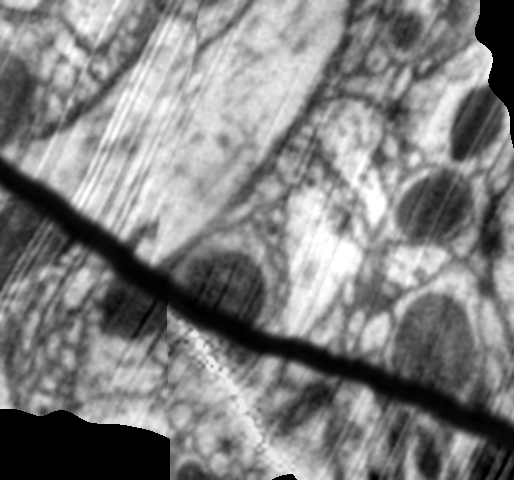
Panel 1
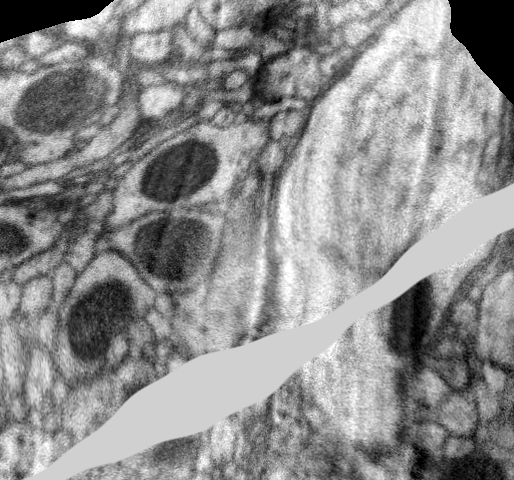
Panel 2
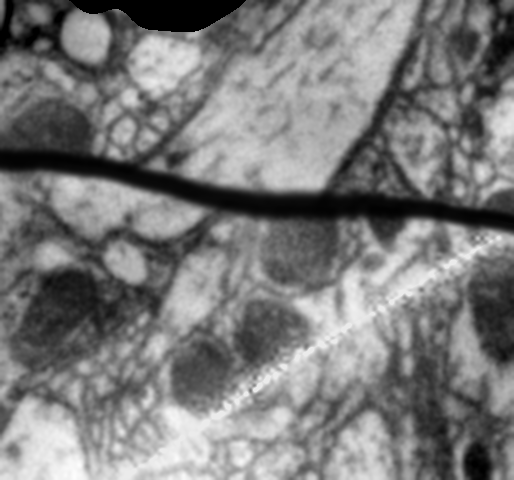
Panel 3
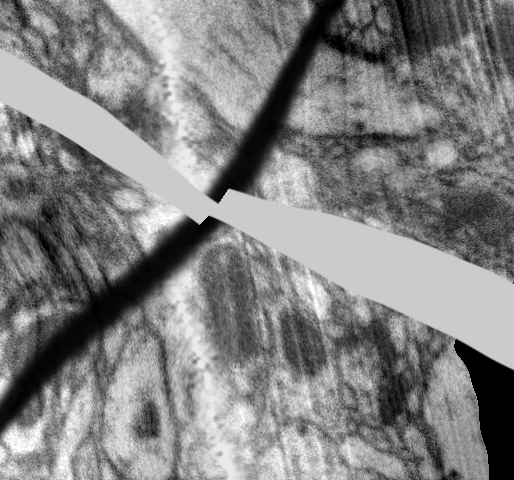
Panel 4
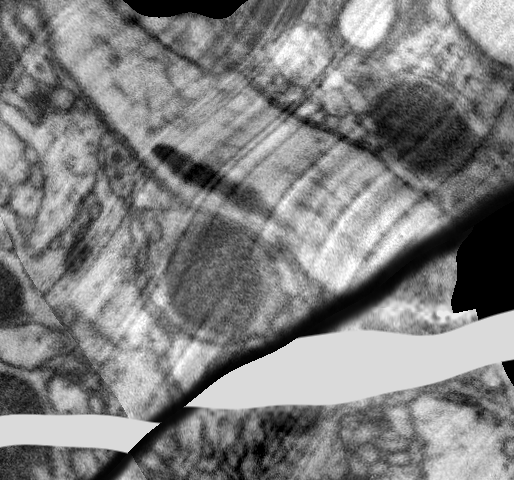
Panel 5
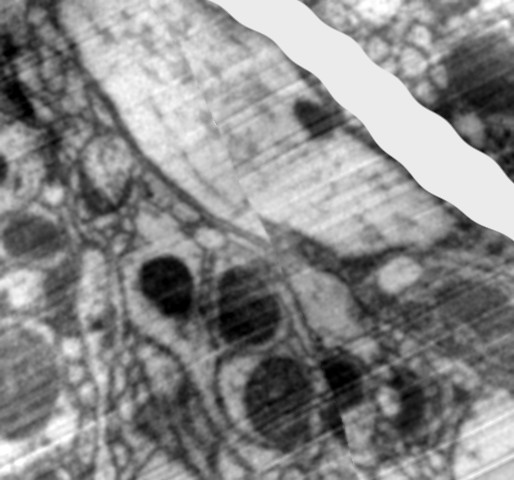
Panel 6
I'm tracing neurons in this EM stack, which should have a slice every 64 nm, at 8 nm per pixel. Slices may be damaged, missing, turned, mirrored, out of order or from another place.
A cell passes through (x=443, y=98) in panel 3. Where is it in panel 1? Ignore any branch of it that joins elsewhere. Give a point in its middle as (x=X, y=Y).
(x=376, y=88)

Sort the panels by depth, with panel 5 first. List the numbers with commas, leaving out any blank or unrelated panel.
5, 1, 3, 6, 4, 2

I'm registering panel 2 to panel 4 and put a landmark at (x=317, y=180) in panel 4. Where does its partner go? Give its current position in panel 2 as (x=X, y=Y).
(x=255, y=428)

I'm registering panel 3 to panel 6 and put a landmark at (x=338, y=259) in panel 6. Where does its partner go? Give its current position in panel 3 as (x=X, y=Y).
(x=178, y=235)

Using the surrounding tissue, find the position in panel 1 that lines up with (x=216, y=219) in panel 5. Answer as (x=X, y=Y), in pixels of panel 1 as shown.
(x=192, y=244)

